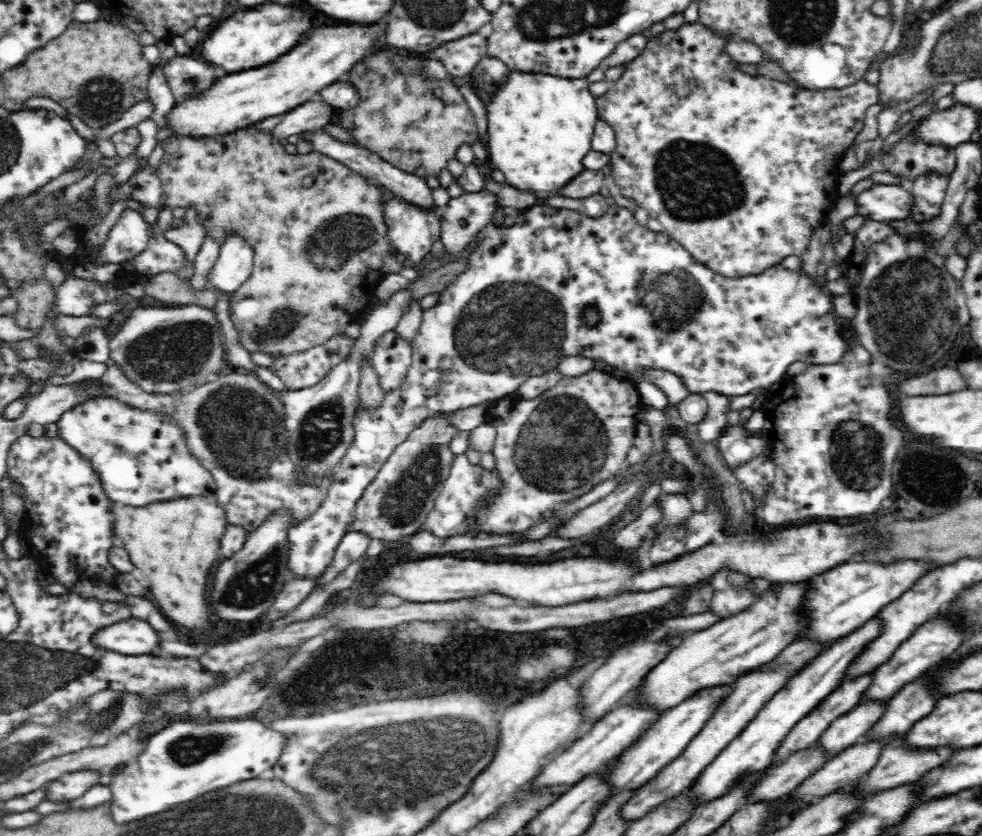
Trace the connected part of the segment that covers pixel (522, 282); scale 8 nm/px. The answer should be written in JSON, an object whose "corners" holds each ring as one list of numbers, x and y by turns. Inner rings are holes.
{"corners":[[536,204,532,207,529,207,524,212,519,212,515,215,515,222,512,226,505,228,505,226,498,226,493,222,485,224,483,230,480,230,480,233,477,235,477,239,475,241,476,247,472,250,469,258,467,259,468,268,464,270,464,272,460,272,458,276,456,276,455,280,445,288,446,292,442,292,442,296,440,296,437,305,430,309,426,309,426,312,423,312,423,318,421,320,421,325,419,326,418,332,416,336,414,336,412,343,413,343,413,362,406,372,406,376,404,376,404,381,398,388,392,390,390,393,384,392,384,400,382,400,382,404,380,406,376,406,374,409,368,410,361,404,361,400,358,398,358,402,356,402,356,410,355,410,355,418,352,422,352,426,354,426,354,438,353,441,350,443,346,454,342,457,341,463,339,464,338,470,336,473,333,474,333,482,332,485,328,488,328,494,326,494,327,498,316,508,316,512,308,516,308,518,300,521,296,526,292,526,287,530,287,538,288,538,288,557,289,563,287,564,288,569,290,570,290,575,292,577,312,577,312,576,319,576,322,575,323,572,333,563,336,549,338,548,339,542,344,538,344,535,348,532,349,526,355,522,355,508,356,503,360,502,360,498,364,494,366,488,369,487,369,484,377,477,378,471,384,466,384,463,392,456,393,452,395,451,396,447,399,447,409,435,409,432,412,432,415,428,418,428,426,419,434,416,436,413,451,413,456,412,457,410,464,410,470,406,476,406,482,404,484,402,491,402,496,401,497,399,501,399,504,395,514,393,514,390,520,386,520,384,524,384,526,380,530,377,537,377,547,373,548,371,556,371,557,366,561,364,564,358,568,358,570,356,580,356,583,358,588,358,592,360,602,360,606,362,608,365,620,368,630,374,629,379,631,378,632,374,636,373,636,369,659,369,659,370,666,370,668,373,672,373,682,380,684,383,684,387,688,389,689,393,694,394,701,394,707,392,714,392,720,395,729,396,730,398,733,396,742,396,742,394,750,394,752,390,756,390,756,388,765,388,767,389,768,386,772,386,773,382,778,382,780,380,781,374,786,374,788,367,798,361,806,363,807,365,830,365,830,364,837,364,841,362,843,355,847,352,848,345,842,339,840,333,838,333,838,326,836,325,836,321,834,318,836,314,832,312,832,297,824,290,823,285,821,282,817,282,814,278,802,272,801,270,791,270,782,265,774,265,770,266,770,268,764,270,763,273,760,274,748,274,743,277,738,278,730,278,724,277,722,274,718,275,716,272,713,272,711,268,708,266,701,264,701,262,696,261,692,257,692,254,689,254,680,244,679,242,674,241,670,234,666,233,666,231,662,232,652,232,646,226,641,226,636,220,634,216,634,212,632,210,621,207,620,205,615,204,611,210,606,211,602,216,596,218,589,218,588,216,584,216,574,210,565,209,565,208,556,208,553,206],[587,308,598,308,598,312,600,313,601,320,596,326,593,328,588,328,584,325,584,311]]}

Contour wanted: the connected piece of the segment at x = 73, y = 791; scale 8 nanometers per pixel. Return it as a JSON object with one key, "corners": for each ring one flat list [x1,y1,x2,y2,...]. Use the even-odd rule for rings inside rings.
{"corners":[[82,769,63,774,59,779,49,782,44,788,44,798,52,802,69,803,80,798,84,792,98,784,100,773,96,770]]}

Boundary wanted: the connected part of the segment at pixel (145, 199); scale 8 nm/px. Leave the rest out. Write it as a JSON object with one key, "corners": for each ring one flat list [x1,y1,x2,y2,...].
{"corners":[[146,168,140,174,134,174,126,186,122,186,120,190,114,188,110,194,114,200,132,198,132,200,138,200,140,203,150,204,159,209,160,206,166,205,163,183,160,182,159,175,152,172,152,168]]}

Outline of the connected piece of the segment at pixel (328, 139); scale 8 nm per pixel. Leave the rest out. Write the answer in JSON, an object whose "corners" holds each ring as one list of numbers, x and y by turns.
{"corners":[[327,132,320,133,304,133,301,138,307,138,313,142,314,150,337,160,343,162,347,167,353,169,357,173,360,173,362,179,366,180,368,184,372,186,379,186,389,189,389,192,394,196,401,196,404,200,411,202,412,204,419,204,424,208,434,208,434,199,432,199,432,193,430,193,430,187,426,185,425,179,416,176,412,172,406,172,398,167,395,167,389,162,382,160,377,154,369,151,362,145,352,146,350,144,342,144,329,135]]}

